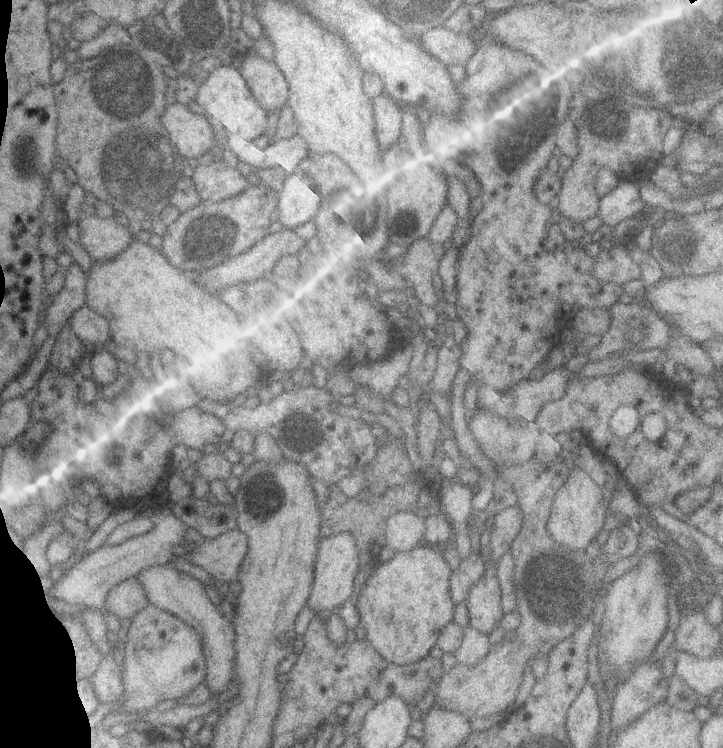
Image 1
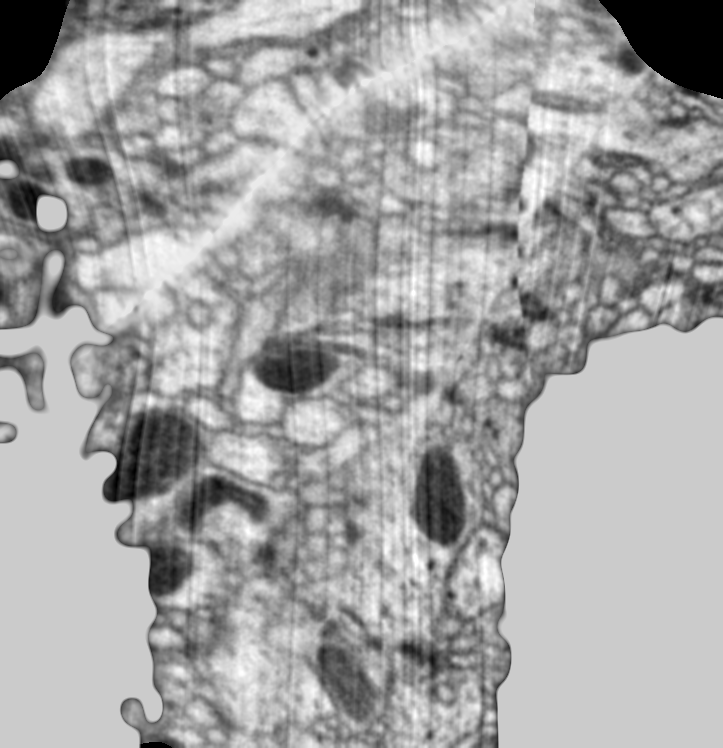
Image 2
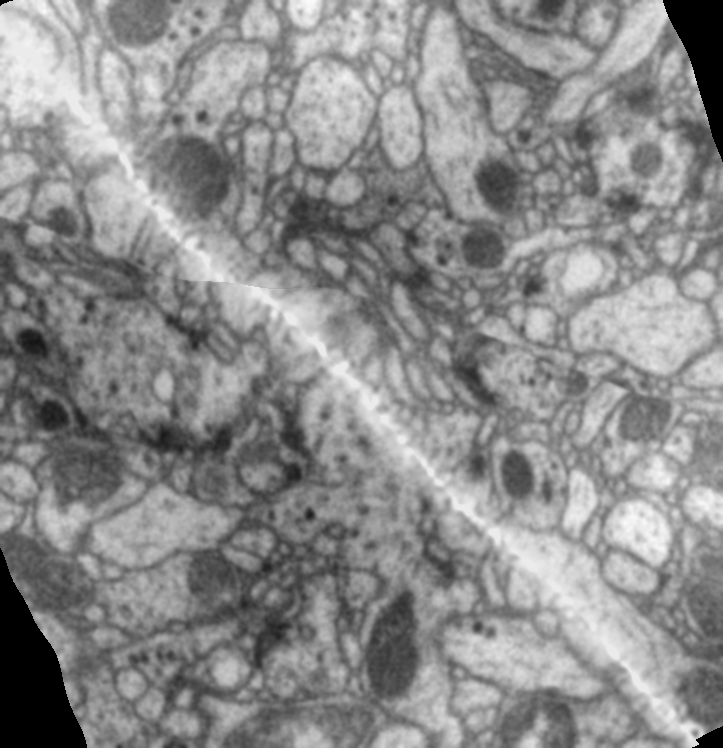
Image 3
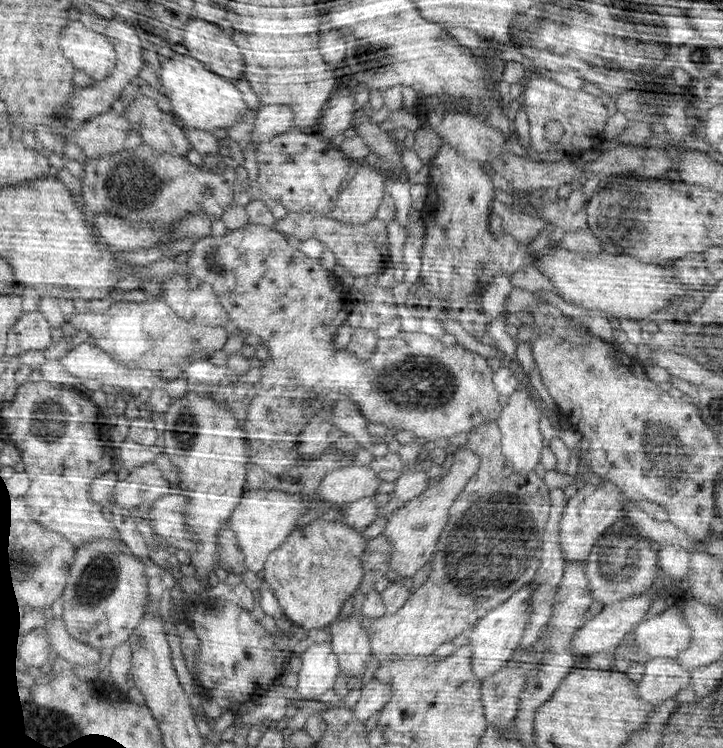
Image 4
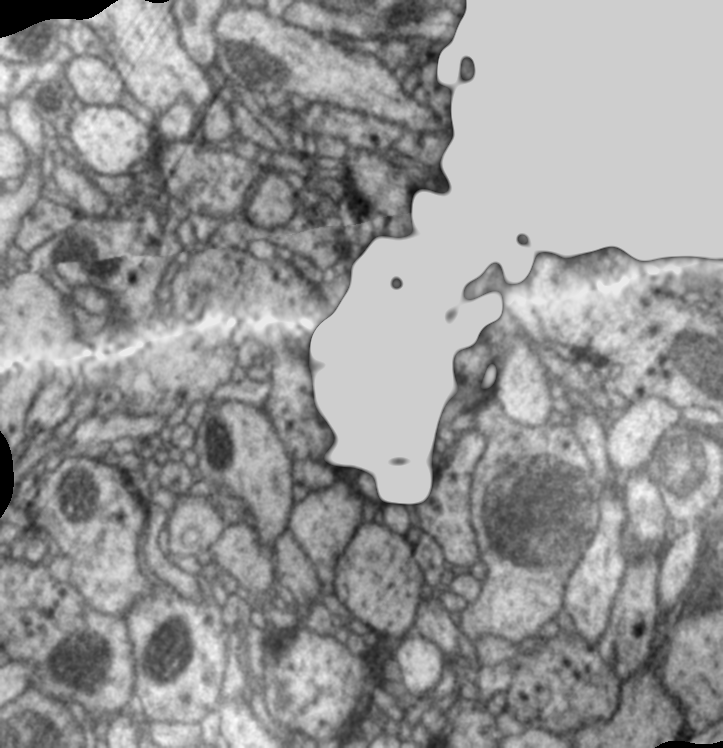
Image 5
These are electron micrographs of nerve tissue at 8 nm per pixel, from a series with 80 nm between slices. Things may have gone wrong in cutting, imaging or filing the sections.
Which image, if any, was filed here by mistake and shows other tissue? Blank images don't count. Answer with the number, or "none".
2

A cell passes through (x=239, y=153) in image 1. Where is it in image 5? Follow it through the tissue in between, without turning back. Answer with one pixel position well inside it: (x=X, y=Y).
(x=109, y=140)

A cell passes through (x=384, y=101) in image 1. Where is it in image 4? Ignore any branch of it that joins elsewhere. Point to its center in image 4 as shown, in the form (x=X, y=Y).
(x=339, y=113)

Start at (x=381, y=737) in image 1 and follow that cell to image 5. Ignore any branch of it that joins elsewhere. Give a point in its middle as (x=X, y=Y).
(x=421, y=660)

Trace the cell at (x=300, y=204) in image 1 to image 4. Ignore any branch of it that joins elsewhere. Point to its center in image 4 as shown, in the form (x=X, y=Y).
(x=272, y=120)

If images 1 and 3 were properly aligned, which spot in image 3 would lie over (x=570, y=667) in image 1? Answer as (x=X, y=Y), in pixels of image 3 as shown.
(x=148, y=115)

